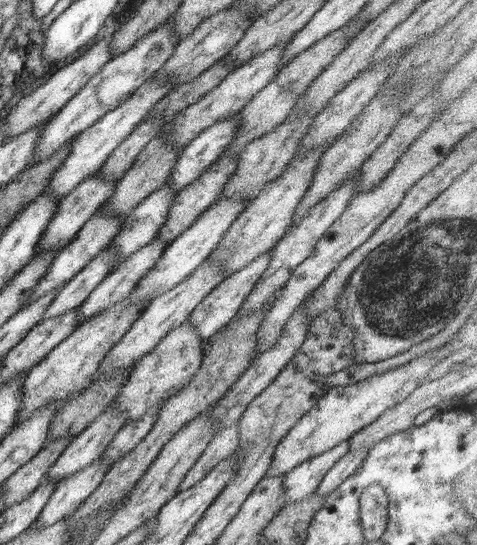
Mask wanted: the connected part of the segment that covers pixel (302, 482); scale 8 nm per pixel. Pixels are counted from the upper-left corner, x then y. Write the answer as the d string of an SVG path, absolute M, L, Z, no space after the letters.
M346 439L337 447L316 455L288 471L283 480L285 504L301 501L314 493L323 476L348 453L348 441L349 439Z

